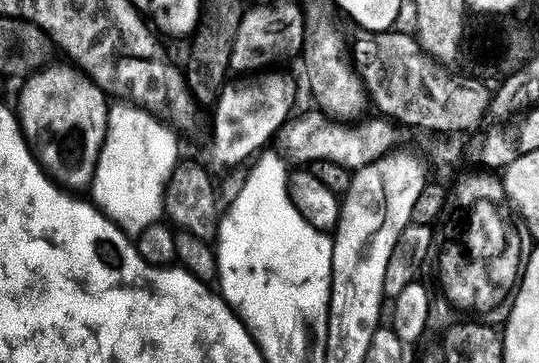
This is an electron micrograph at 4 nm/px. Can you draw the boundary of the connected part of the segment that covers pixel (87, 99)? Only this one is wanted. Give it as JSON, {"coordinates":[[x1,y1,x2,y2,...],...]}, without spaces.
{"coordinates":[[49,67,41,68,39,71,33,72,27,78,28,81,24,85,24,90,20,93,20,113,18,109,18,120,23,136,27,137,31,152,35,153,39,168,43,169,47,176,51,177,55,184,59,185,61,190,73,191,72,189,87,190,95,179,95,171,99,165,100,152,103,150,104,138,110,128,110,105,107,105,106,94,103,89,97,87,88,74,75,68,67,67,68,69,48,69]]}

